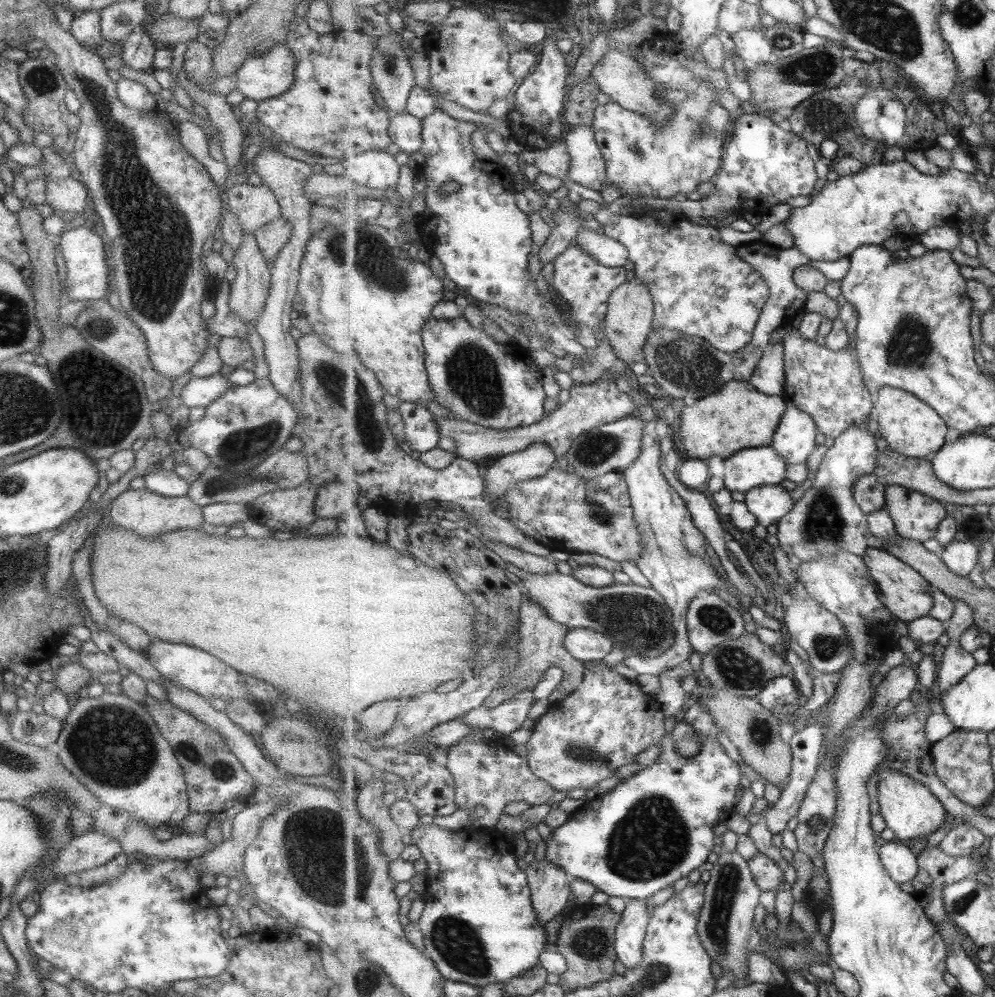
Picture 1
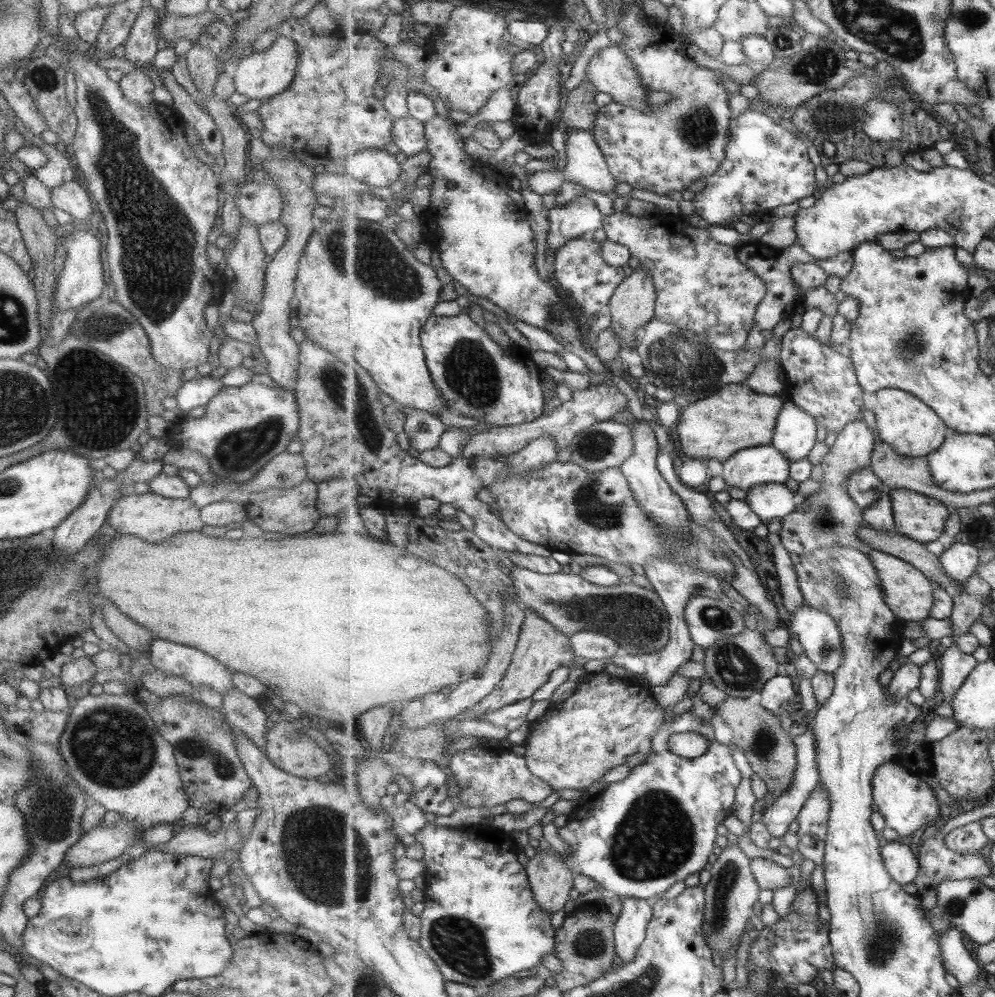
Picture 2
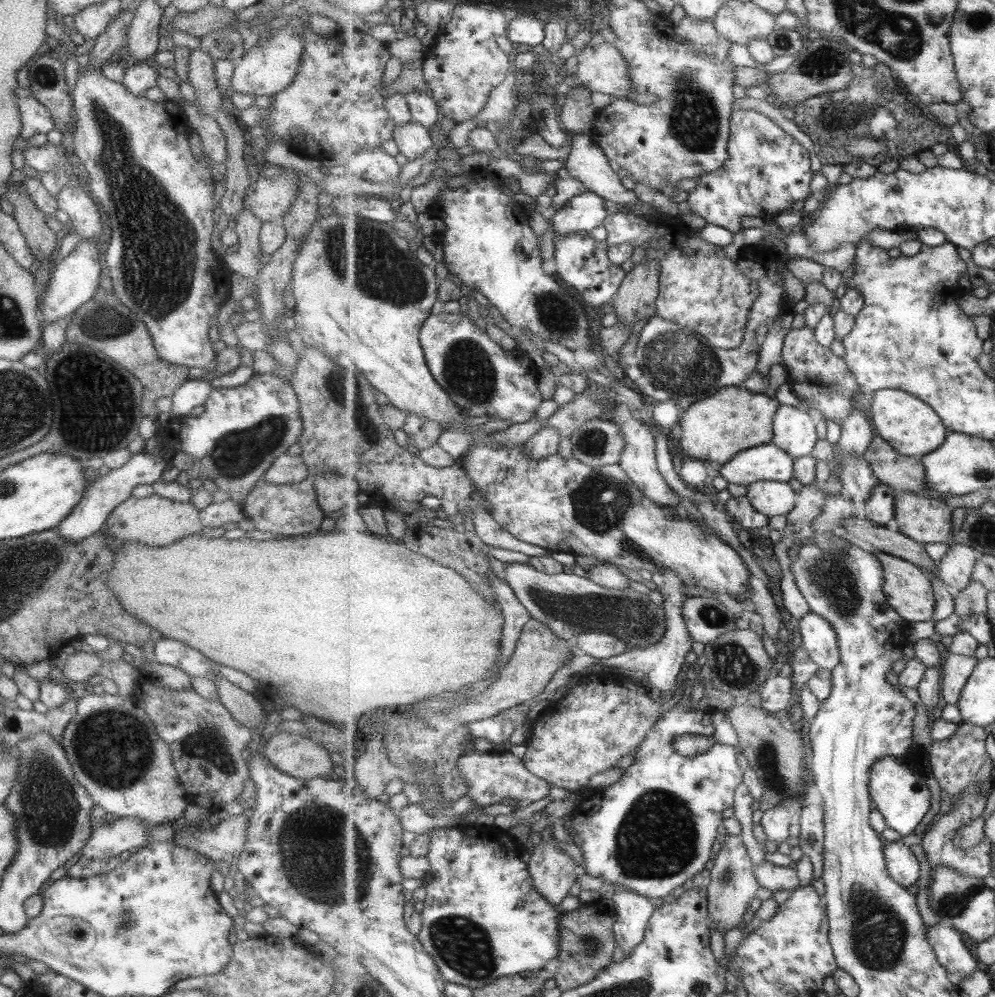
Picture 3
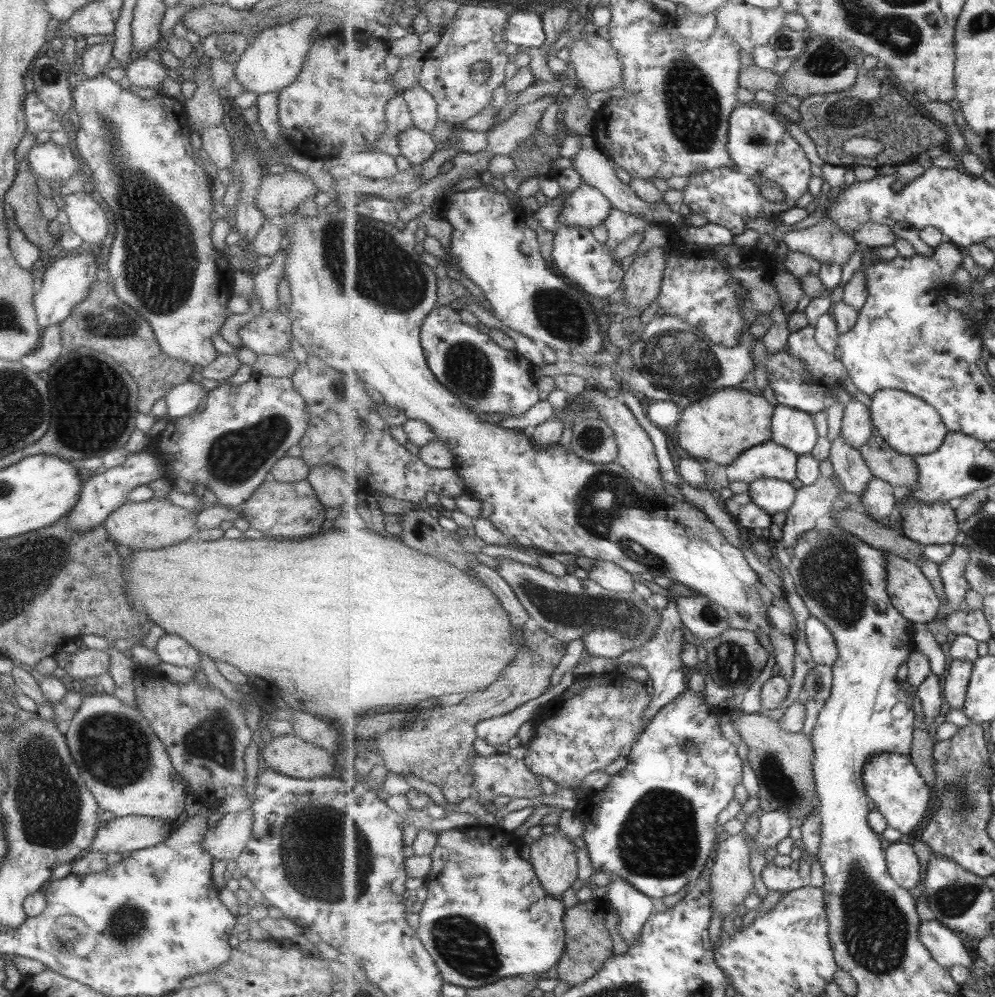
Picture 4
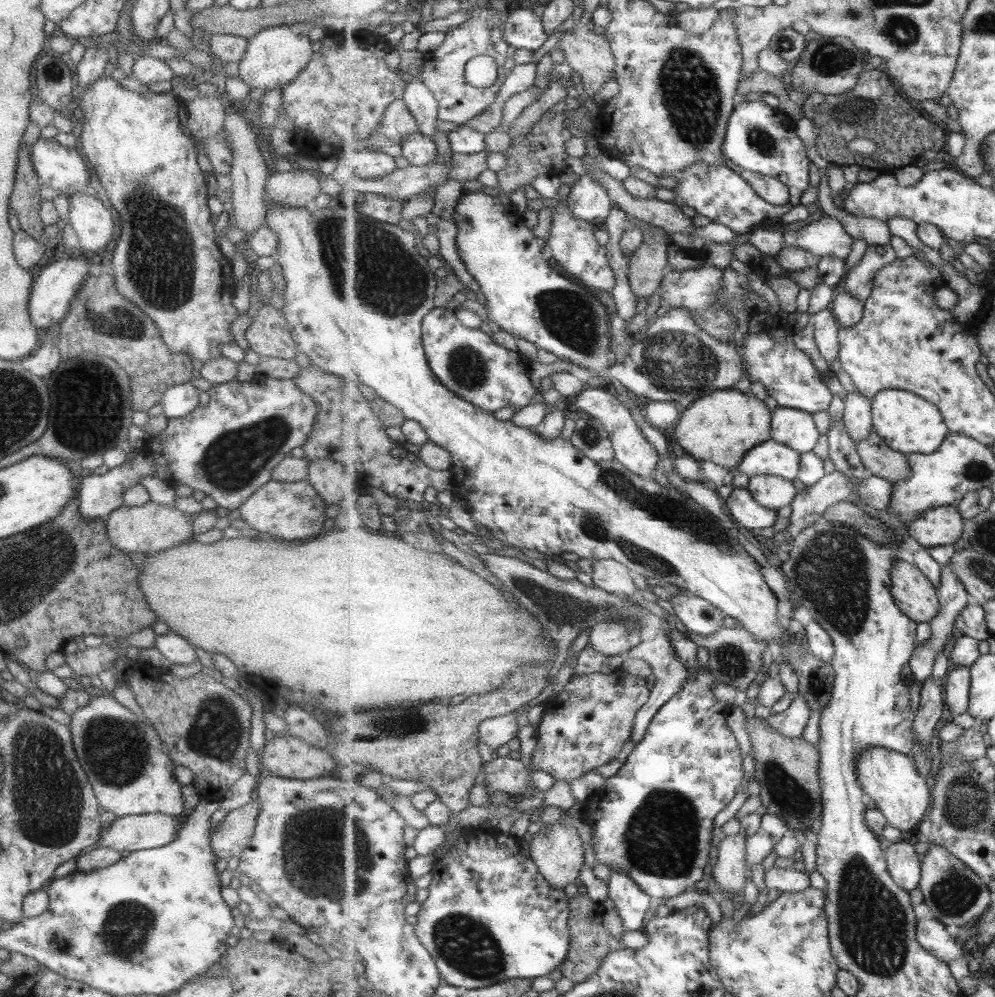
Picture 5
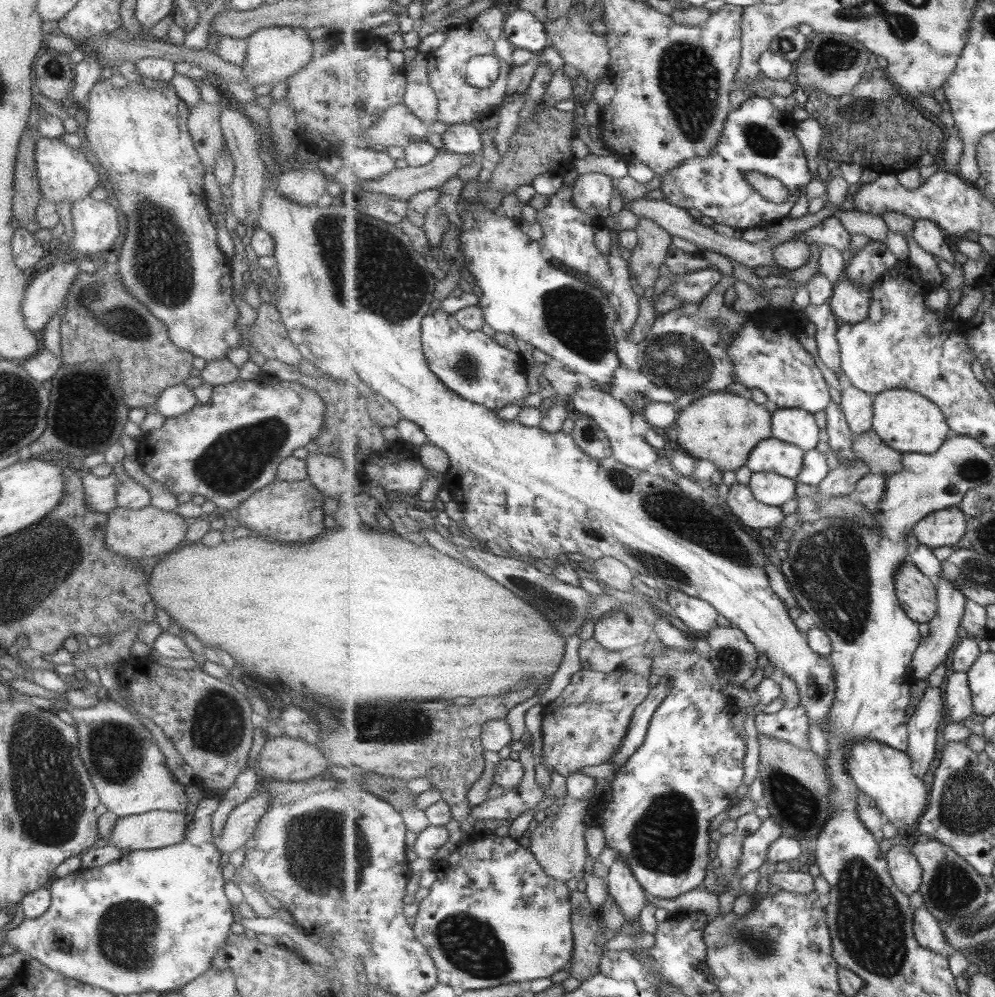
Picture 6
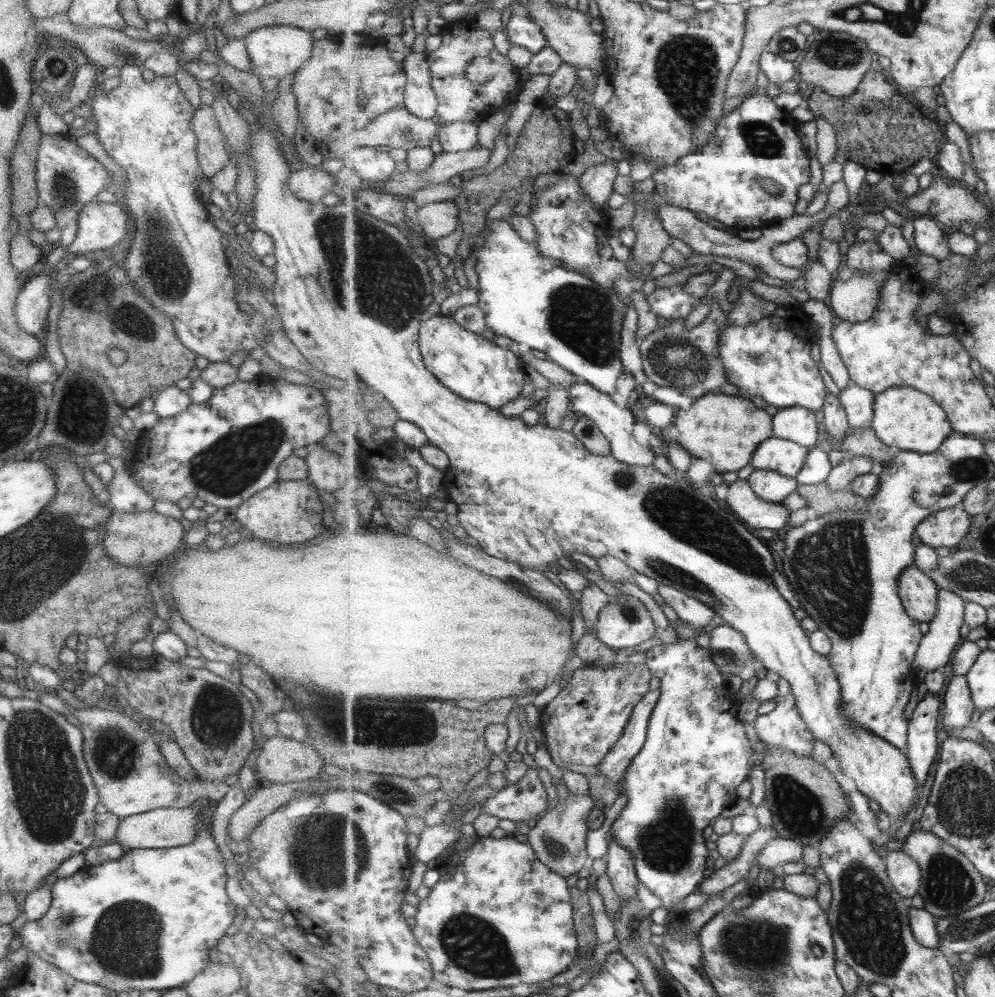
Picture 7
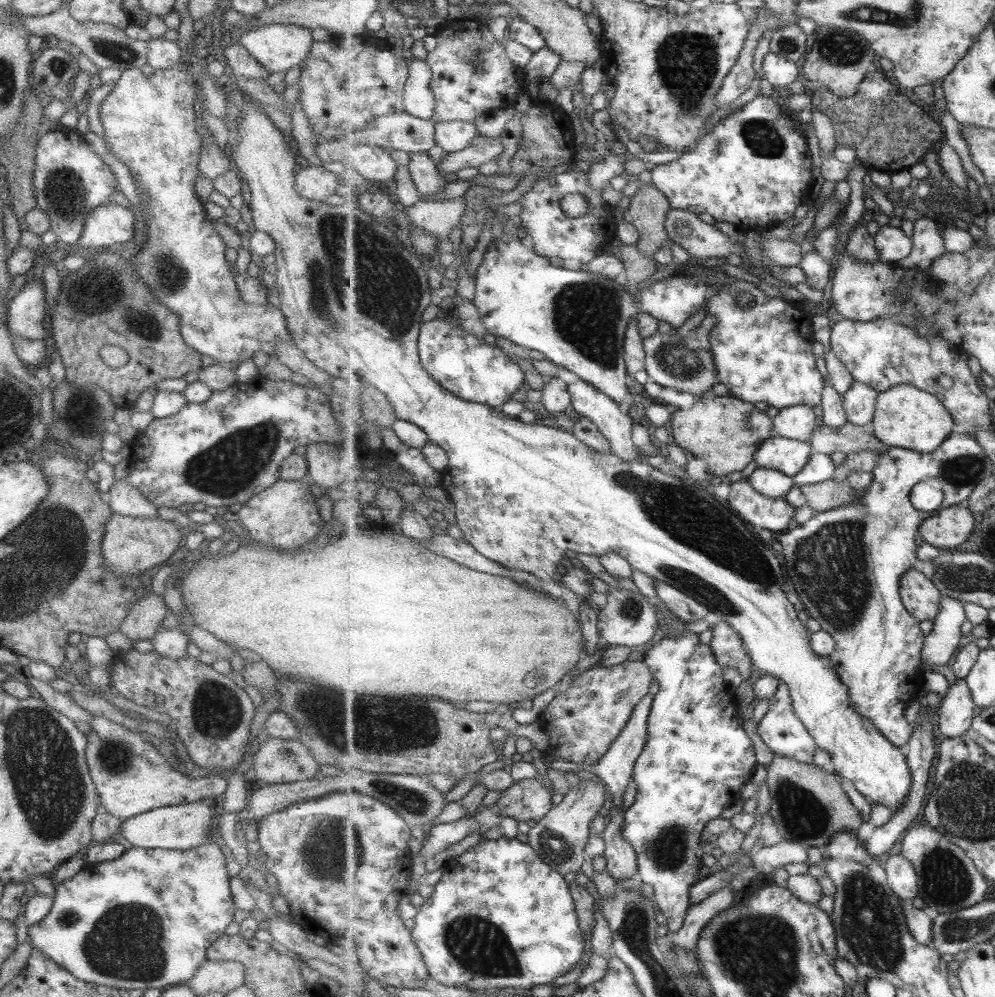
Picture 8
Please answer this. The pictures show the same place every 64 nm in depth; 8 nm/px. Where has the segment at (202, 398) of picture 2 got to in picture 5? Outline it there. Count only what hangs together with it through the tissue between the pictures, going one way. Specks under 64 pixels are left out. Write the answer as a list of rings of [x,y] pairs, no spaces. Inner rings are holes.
[[[188,381],[185,384],[174,384],[165,390],[158,404],[162,414],[168,418],[179,418],[191,412],[199,404],[199,390]]]

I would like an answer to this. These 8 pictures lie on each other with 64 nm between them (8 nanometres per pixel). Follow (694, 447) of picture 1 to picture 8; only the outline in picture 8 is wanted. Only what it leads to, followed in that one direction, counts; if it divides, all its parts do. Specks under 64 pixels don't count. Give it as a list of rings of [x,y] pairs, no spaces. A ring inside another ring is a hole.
[[[731,394],[717,397],[704,395],[696,400],[694,406],[689,412],[680,409],[675,411],[669,429],[679,446],[693,452],[699,460],[705,460],[708,473],[716,479],[745,470],[747,464],[756,458],[761,445],[773,436],[774,418]]]

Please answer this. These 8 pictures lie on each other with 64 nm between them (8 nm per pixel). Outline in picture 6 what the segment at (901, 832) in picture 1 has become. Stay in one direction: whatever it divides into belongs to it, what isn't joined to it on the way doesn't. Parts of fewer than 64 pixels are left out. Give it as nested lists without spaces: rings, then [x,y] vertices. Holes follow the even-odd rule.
[[[859,738],[857,743],[847,747],[847,770],[860,789],[872,803],[877,806],[884,816],[896,827],[911,827],[914,822],[919,822],[929,804],[930,795],[927,795],[925,782],[914,770],[912,758],[905,751],[897,750],[877,740],[864,740]]]

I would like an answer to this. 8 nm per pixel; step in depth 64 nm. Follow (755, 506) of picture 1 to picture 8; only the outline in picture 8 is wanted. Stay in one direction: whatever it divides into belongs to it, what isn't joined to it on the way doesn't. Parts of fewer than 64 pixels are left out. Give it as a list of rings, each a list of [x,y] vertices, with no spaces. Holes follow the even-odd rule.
[[[757,466],[747,478],[757,491],[769,498],[781,498],[787,496],[787,492],[795,486],[794,477],[772,468]]]

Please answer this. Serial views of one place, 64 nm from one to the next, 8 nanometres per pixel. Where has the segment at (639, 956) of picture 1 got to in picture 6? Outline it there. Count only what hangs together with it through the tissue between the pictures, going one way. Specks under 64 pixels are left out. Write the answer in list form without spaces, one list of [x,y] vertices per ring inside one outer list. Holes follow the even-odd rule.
[[[615,857],[606,880],[618,911],[625,913],[628,924],[637,923],[643,906],[649,904],[648,893],[629,867],[629,863],[623,857]]]

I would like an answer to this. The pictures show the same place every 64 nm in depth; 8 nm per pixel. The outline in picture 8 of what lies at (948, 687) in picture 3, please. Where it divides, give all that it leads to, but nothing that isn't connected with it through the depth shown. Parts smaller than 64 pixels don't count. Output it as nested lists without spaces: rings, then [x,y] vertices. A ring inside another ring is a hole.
[[[956,678],[938,711],[939,733],[944,739],[964,736],[975,718],[975,701],[965,678]]]

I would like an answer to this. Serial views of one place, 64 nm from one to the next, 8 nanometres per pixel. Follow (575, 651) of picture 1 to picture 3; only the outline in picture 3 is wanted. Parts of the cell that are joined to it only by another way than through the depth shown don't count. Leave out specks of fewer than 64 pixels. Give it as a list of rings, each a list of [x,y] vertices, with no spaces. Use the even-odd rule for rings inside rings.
[[[601,632],[581,634],[574,645],[578,651],[599,660],[614,658],[629,650],[627,642]]]

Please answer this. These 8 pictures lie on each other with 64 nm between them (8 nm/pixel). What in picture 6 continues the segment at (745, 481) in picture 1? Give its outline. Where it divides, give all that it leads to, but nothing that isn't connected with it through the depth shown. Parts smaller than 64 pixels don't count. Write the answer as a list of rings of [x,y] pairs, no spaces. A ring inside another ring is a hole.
[[[772,436],[756,446],[745,466],[752,473],[775,472],[796,479],[803,470],[804,456],[801,447]]]

